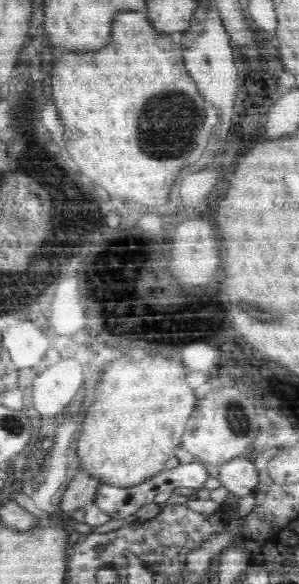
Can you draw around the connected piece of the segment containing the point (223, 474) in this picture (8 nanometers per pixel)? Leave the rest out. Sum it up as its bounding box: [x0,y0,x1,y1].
[217,455,259,516]

